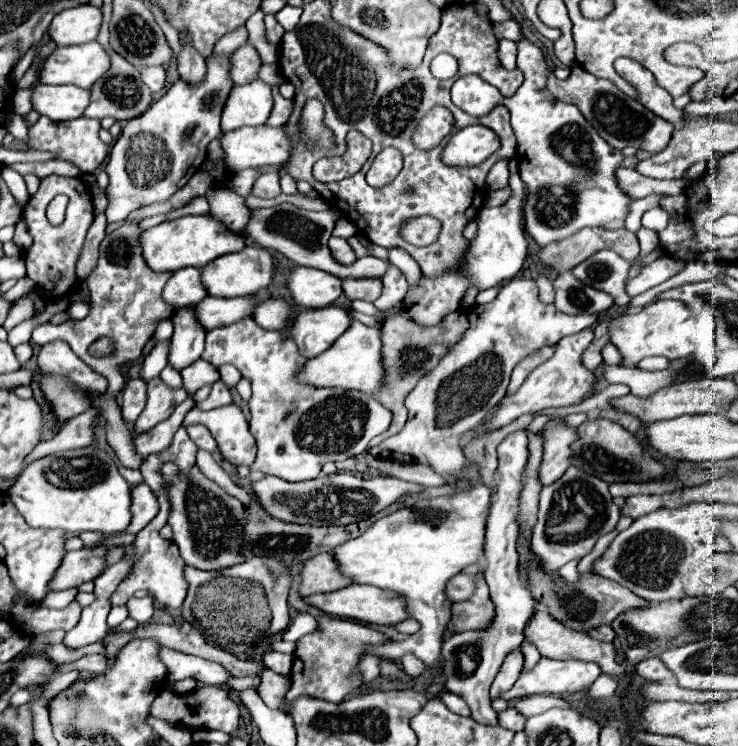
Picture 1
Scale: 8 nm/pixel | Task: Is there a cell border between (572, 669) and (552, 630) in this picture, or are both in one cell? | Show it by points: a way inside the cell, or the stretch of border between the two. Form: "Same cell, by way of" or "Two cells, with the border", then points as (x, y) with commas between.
Two cells, with the border (542, 657), (550, 658), (551, 660), (582, 660), (585, 662), (596, 662), (601, 667), (602, 673)

